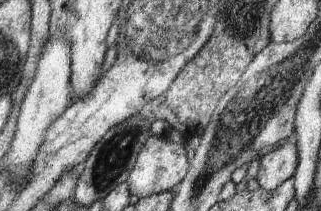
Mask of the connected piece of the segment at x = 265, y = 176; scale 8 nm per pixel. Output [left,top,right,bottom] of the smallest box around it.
[256,142,298,191]

